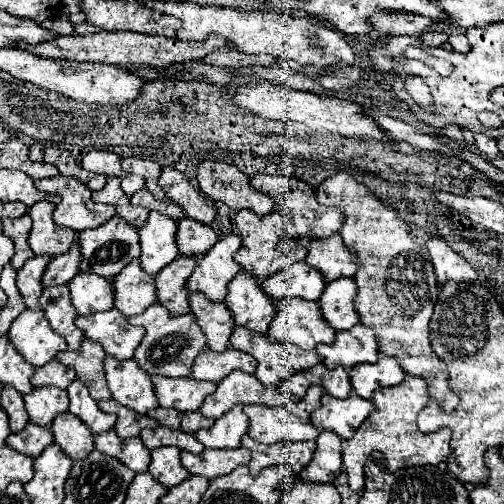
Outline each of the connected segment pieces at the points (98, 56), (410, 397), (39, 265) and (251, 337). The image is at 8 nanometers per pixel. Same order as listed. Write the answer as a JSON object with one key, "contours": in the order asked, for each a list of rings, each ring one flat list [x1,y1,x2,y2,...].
{"contours":[[[97,32,87,36,59,36,51,42,43,42,39,46,25,46,23,50,47,56,47,58,59,58,59,60,75,60,75,62,103,62,113,66,131,66,131,64,145,64,145,66,157,66,165,68,167,64,175,62,187,62,187,60,203,60,211,52,219,48,231,48,227,40,221,36,207,36,207,40,201,42,183,42,179,38,165,38,165,36,153,36,153,34,135,34,135,32]],[[405,376,405,380,397,386,391,388,379,388,373,394,373,402,377,406,375,414,369,414,369,418,357,428,355,436,347,440,347,446,343,444,343,468,349,476,349,486,353,490,361,490,365,482,363,466,373,450,381,450,387,456,387,468,395,472,397,468,403,466,437,466,441,462,447,462,451,456,449,450,449,440,451,440,451,430,441,428,439,432,433,434,423,434,417,428,415,416,419,410,427,404,427,382,423,382,419,376]],[[33,256,17,272,19,292,21,292,27,308,31,308,31,310,39,308,39,296,43,290,41,278,43,278,43,272,45,272,49,260,51,260,51,256]],[[235,326,229,344,237,350,243,350,247,354,251,354,257,360,257,372,255,376,259,378,259,382,263,384,279,384,283,380,287,380,287,376,299,372,299,370,307,370,313,368,315,364,319,364,319,354,315,350,301,350,299,346,291,346,291,344,279,344,277,340,271,340,267,334,261,332,251,332,249,328,239,328]]]}

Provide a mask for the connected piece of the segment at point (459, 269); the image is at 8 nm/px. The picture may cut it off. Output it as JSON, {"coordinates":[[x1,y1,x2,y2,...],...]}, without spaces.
{"coordinates":[[431,236,427,240,427,250,435,266,437,280,441,284,447,280,455,280,455,282,475,282,477,280,477,270,471,264,467,264,467,260,461,254,457,254,443,238]]}

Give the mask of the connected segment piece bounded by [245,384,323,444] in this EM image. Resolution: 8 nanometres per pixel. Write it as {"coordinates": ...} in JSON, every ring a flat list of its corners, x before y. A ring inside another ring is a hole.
{"coordinates":[[311,384,311,388,307,390,307,394,303,396,303,400,297,400,291,408,263,408,263,404,251,404,245,406,245,414,249,416,249,436,255,438,257,442,263,444,275,444,275,442,299,442,299,440,315,440,319,436,319,432,315,432,315,428,311,428,311,412,319,406,319,398,323,394,323,388,319,388,317,384]]}

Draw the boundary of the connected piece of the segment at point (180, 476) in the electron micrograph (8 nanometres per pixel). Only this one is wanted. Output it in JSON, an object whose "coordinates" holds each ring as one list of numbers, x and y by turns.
{"coordinates":[[157,448,151,452,151,464,149,472,153,474,155,480,159,480,163,486,171,488,185,480,189,472,181,464,179,448]]}

